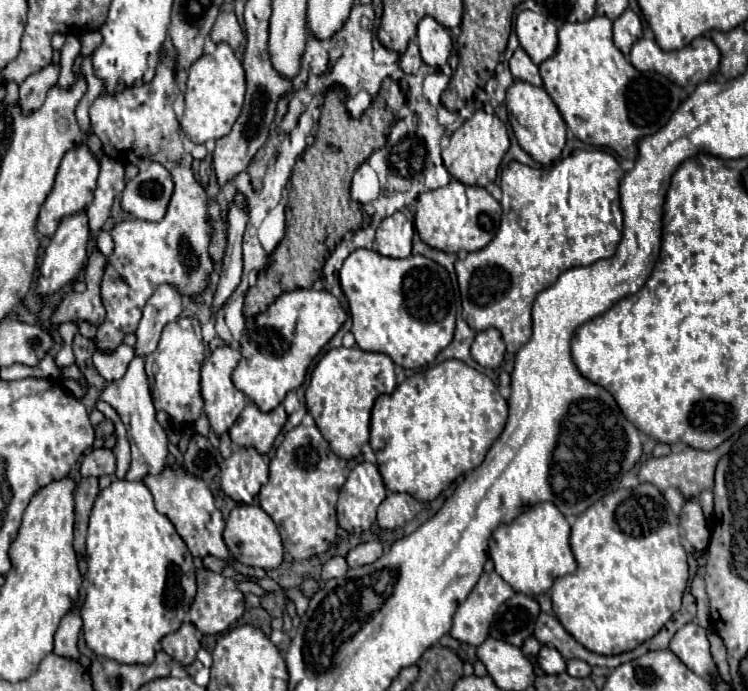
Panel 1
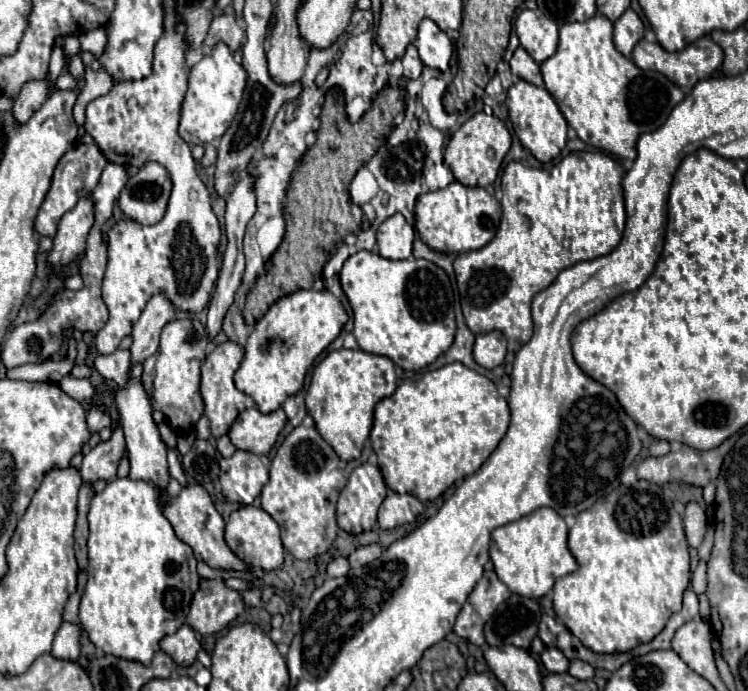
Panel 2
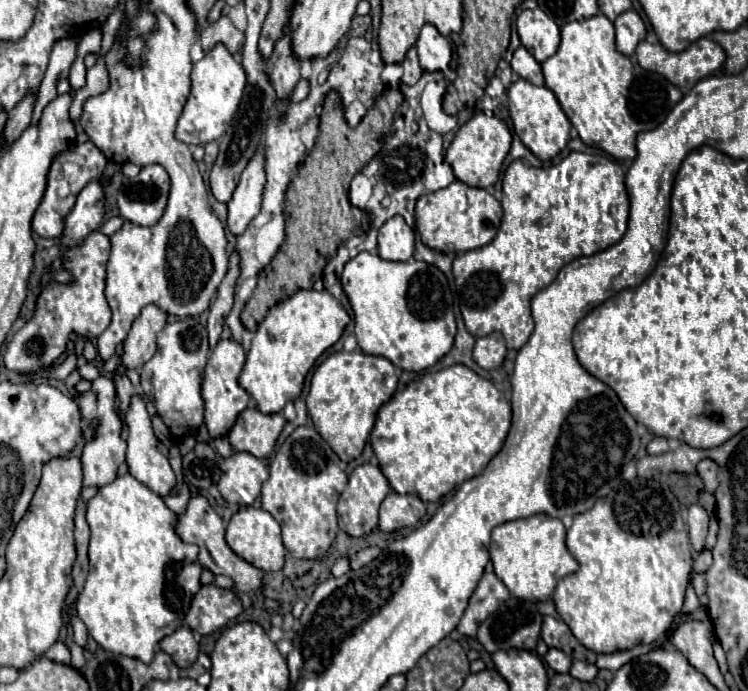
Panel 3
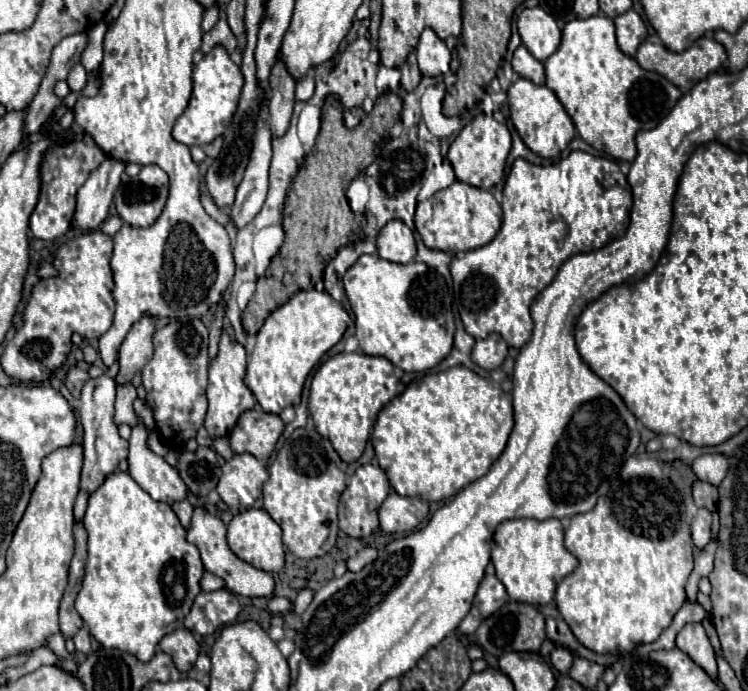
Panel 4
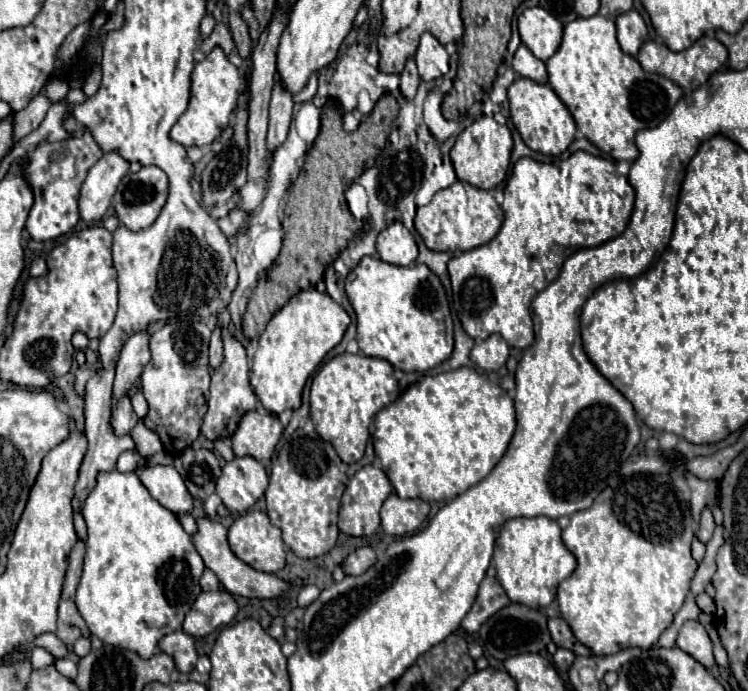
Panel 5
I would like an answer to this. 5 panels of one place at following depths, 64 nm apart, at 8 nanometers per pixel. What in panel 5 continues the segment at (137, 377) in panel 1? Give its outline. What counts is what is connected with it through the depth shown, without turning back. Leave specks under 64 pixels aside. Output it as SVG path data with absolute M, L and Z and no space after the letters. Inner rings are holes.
M156 466L136 472L150 494L172 514L182 518L192 512L192 496L174 466Z

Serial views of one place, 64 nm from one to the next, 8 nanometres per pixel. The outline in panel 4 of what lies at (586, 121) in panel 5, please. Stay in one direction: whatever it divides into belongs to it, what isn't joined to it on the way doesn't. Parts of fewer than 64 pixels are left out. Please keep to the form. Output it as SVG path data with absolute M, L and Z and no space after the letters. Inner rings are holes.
M606 16L568 22L560 48L544 62L544 68L546 86L562 102L582 140L616 160L632 162L636 158L636 132L656 128L682 96L662 74L648 72L646 76L646 70L618 48L614 22Z

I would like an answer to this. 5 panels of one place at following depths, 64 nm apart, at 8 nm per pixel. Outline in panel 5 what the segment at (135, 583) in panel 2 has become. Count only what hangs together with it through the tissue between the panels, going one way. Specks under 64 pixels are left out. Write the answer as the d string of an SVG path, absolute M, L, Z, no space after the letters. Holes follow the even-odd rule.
M118 470L100 472L94 490L84 502L82 514L88 526L88 540L84 574L76 592L78 612L88 630L104 644L120 646L138 652L142 658L150 658L164 634L182 628L186 612L202 592L200 576L206 566L178 518L150 496L138 474L122 474Z

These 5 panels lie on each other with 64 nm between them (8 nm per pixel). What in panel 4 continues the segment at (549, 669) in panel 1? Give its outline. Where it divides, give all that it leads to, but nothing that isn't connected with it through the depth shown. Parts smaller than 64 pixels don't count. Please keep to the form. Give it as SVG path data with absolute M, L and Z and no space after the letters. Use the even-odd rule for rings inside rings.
M556 648L556 650L550 654L550 662L552 662L552 666L554 666L560 674L566 674L566 672L570 670L572 660L574 660L574 656L572 656L566 648Z

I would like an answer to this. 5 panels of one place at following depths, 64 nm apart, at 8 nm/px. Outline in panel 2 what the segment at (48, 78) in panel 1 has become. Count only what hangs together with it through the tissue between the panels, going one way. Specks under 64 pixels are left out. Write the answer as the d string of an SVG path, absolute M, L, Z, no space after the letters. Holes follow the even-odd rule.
M46 80L40 82L28 82L28 86L24 86L24 90L20 92L18 100L12 106L12 114L14 114L14 122L18 126L26 124L30 120L30 116L42 106L42 102L46 100Z

